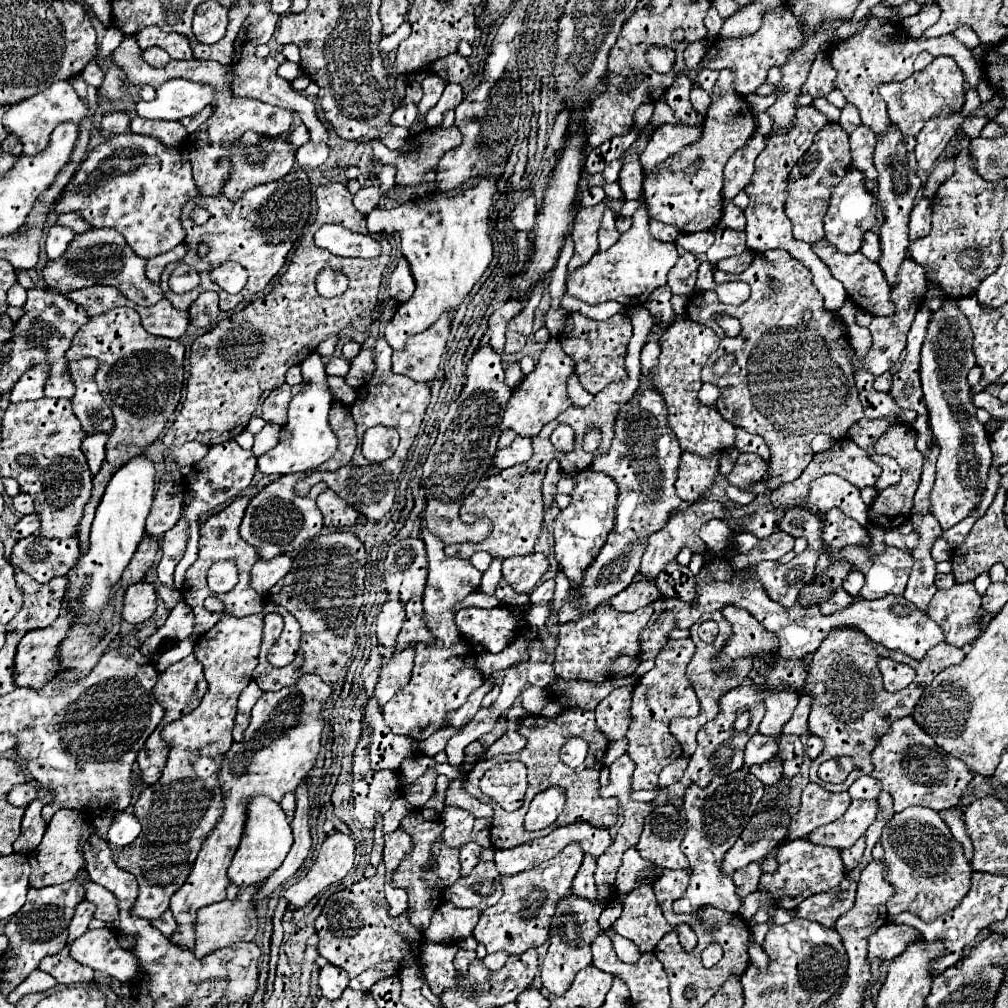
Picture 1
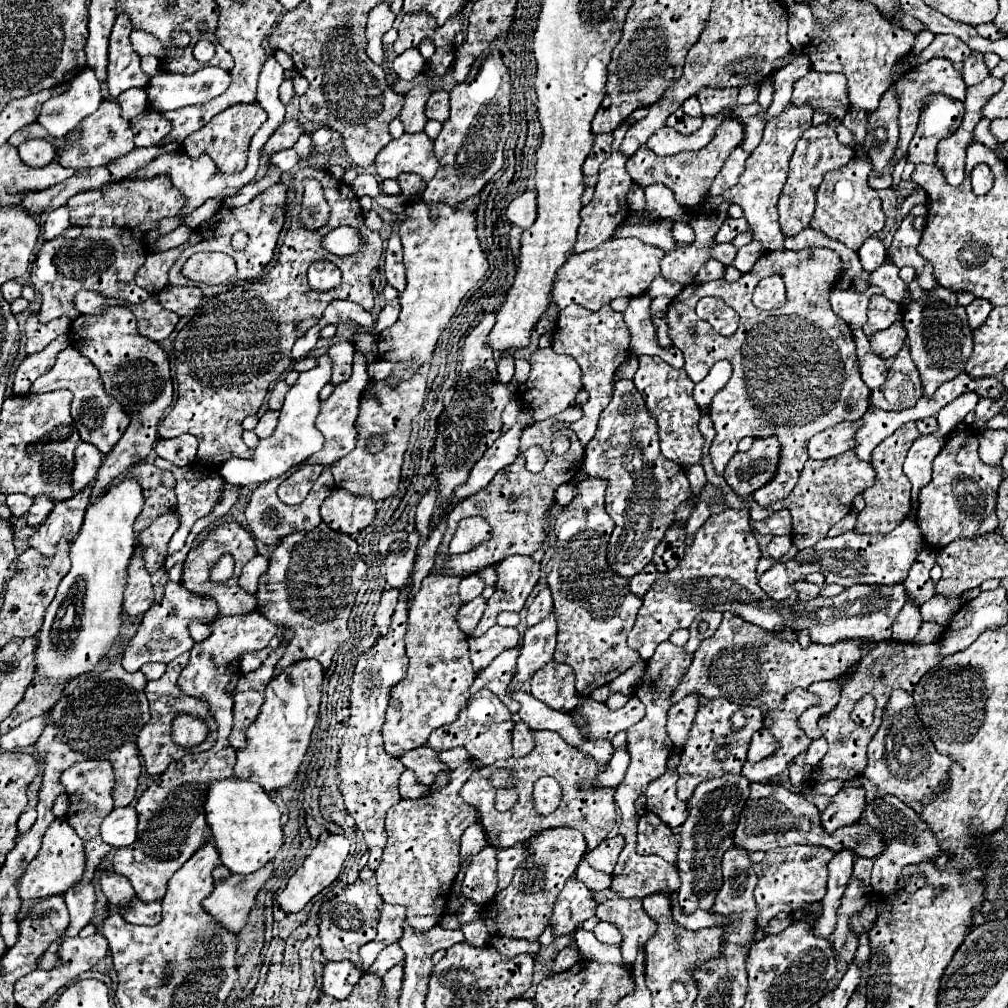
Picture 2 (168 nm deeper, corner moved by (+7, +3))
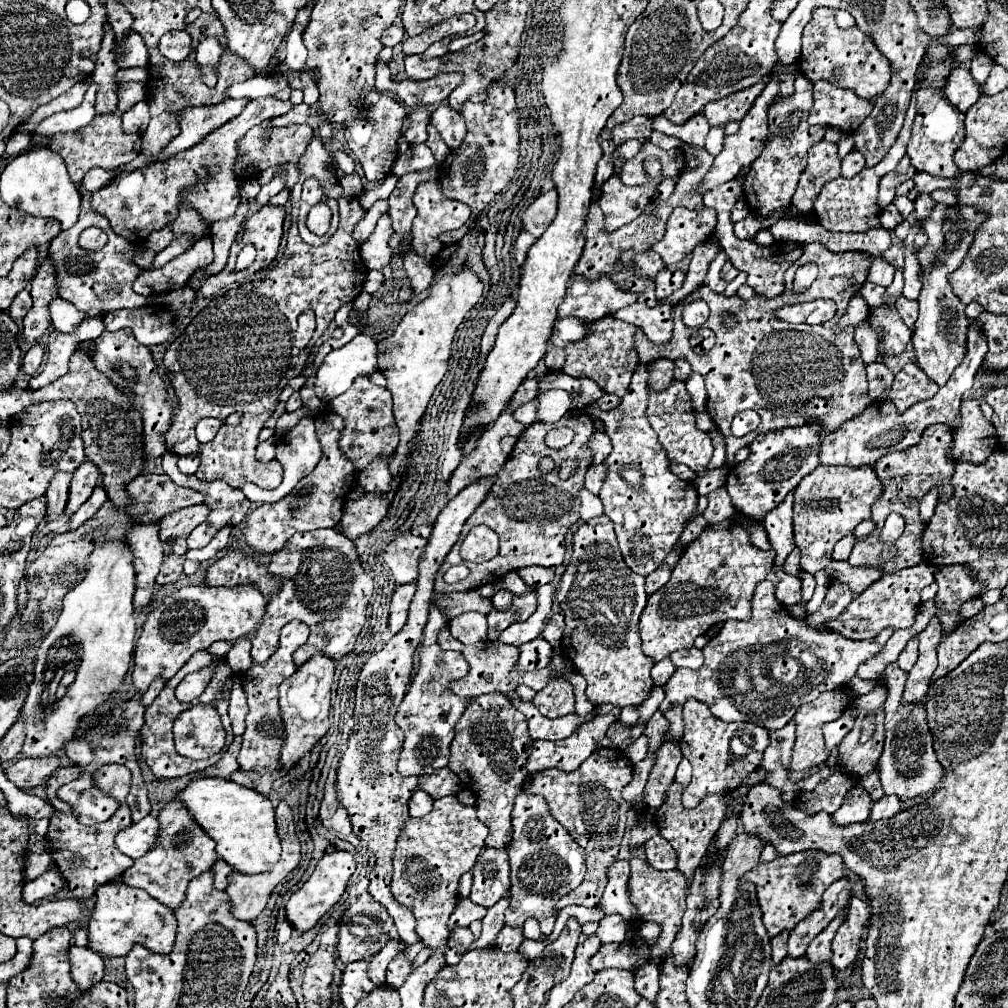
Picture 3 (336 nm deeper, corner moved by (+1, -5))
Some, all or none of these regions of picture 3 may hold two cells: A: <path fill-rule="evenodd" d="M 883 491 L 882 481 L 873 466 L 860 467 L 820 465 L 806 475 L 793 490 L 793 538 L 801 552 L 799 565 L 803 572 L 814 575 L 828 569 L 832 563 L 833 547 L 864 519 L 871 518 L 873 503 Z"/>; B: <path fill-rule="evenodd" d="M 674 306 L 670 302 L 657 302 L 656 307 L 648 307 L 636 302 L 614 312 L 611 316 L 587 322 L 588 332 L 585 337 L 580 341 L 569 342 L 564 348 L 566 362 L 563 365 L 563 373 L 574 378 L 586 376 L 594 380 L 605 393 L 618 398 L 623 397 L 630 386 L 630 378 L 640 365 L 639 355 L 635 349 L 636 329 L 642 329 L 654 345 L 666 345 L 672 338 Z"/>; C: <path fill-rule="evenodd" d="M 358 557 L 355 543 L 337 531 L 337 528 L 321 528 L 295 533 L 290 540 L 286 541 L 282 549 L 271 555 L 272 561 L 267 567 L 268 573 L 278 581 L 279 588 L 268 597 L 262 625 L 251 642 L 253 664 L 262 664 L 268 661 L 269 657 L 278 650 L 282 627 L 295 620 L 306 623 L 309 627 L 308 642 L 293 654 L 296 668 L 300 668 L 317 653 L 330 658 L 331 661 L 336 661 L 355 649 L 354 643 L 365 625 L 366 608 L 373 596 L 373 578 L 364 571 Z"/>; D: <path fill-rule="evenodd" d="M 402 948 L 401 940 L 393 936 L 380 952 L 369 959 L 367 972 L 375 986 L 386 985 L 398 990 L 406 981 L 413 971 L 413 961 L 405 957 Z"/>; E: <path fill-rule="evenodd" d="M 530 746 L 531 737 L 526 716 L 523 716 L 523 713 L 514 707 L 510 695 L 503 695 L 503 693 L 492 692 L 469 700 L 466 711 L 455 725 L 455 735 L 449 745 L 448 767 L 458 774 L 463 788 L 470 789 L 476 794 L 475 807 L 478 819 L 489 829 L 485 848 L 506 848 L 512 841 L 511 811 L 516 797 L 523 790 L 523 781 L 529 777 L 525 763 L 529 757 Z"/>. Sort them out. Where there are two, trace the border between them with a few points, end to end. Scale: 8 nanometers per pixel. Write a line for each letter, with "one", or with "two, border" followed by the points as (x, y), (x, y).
A: one
B: two, border (611, 315), (624, 320), (637, 327)
C: one
D: two, border (401, 952), (387, 965), (384, 973), (385, 984)
E: one

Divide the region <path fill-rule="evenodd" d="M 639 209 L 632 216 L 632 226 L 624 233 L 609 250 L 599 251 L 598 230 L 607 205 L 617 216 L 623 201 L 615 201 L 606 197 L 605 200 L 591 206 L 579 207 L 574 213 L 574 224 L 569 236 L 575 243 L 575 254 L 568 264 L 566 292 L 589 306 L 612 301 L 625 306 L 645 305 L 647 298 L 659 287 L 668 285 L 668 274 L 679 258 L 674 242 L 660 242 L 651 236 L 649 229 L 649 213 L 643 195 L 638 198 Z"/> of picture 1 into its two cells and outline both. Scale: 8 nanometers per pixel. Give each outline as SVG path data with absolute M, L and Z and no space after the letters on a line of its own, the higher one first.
M643 195L639 209L632 216L632 226L609 250L598 251L587 264L566 277L566 292L589 306L612 301L625 306L645 305L647 298L659 287L668 285L668 274L679 258L674 242L660 242L651 236L649 213Z
M606 197L597 206L579 207L574 213L574 224L569 236L575 243L575 254L568 264L568 274L572 274L574 270L587 264L593 255L599 251L598 230L607 205L612 208L614 215L617 216L623 206L623 201L615 201Z

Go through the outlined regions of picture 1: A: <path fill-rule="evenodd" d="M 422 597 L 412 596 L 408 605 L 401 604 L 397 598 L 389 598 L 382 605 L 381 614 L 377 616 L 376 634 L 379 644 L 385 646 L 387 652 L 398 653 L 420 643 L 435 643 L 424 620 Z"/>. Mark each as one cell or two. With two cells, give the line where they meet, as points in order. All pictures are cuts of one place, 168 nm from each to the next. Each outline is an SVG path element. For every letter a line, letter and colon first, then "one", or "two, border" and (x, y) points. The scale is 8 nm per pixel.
A: two, border (404, 605), (405, 615), (395, 640), (394, 651)

